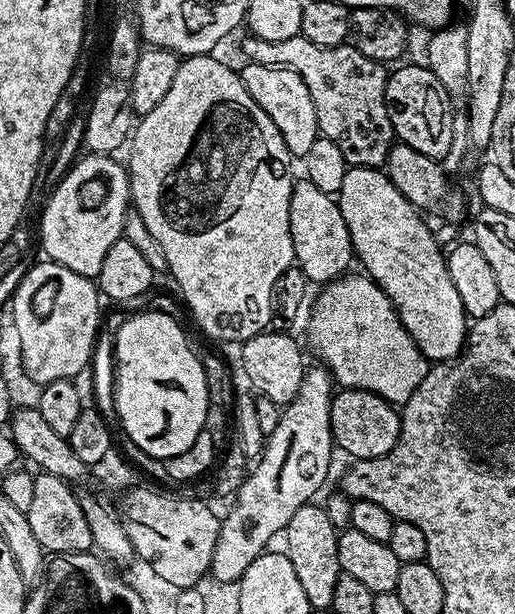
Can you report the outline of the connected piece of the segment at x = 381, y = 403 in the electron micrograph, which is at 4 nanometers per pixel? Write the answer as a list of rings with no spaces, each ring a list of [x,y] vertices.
[[[347,387],[330,400],[330,433],[340,449],[346,449],[355,459],[384,457],[400,437],[402,416],[395,404],[371,391]]]

